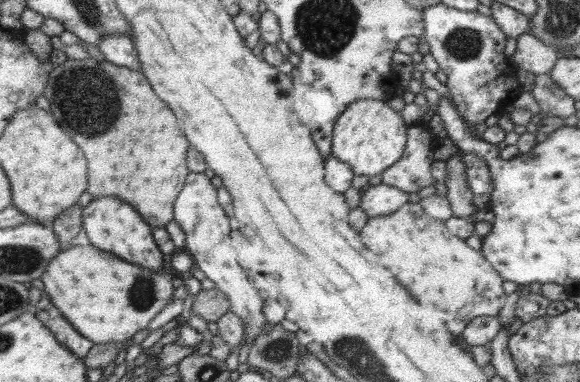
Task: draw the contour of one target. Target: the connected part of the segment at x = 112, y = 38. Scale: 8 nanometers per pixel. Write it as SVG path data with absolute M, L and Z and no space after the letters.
M117 32L116 34L105 34L98 44L100 52L104 54L105 60L130 70L142 70L135 49L135 42L128 34Z

